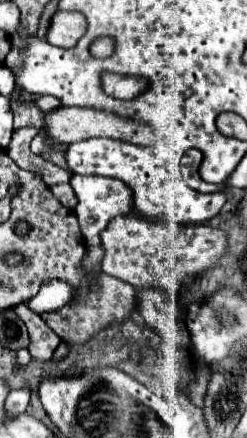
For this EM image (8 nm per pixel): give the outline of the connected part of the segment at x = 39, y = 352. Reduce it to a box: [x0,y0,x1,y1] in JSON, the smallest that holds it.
[16,304,60,362]

